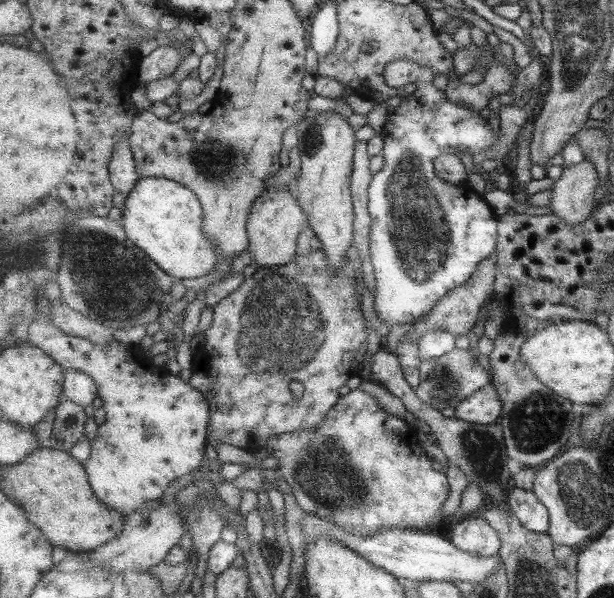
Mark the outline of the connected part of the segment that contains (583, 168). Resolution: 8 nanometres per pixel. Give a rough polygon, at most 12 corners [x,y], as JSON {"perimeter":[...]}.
{"perimeter":[[563,167],[548,207],[569,227],[591,217],[596,167]]}

